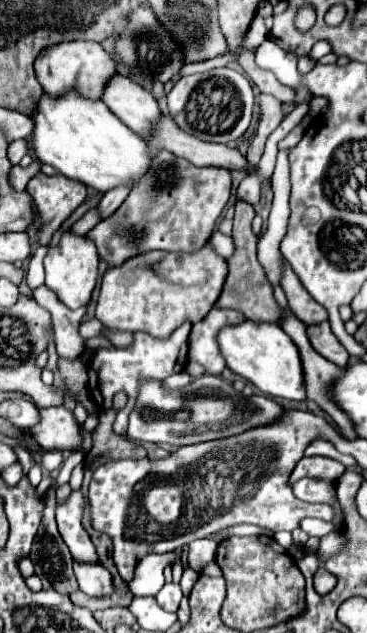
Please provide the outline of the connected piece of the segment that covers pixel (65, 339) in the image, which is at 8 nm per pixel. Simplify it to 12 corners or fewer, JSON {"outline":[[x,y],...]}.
{"outline":[[46,286],[34,300],[52,316],[58,356],[78,358],[84,340],[78,326],[86,308],[70,310]]}

